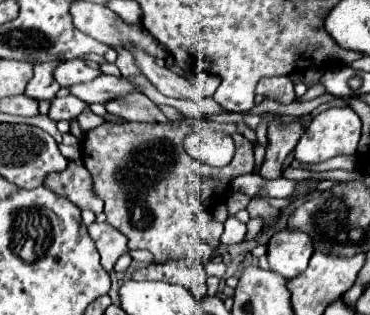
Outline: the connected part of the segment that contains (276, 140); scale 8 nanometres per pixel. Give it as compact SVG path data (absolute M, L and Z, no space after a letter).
M301 120L293 122L293 124L283 124L279 126L279 122L273 122L267 130L267 152L265 152L265 162L259 170L261 178L273 180L273 178L281 178L283 176L283 164L287 154L295 148L295 144L299 142L303 134L301 128Z

